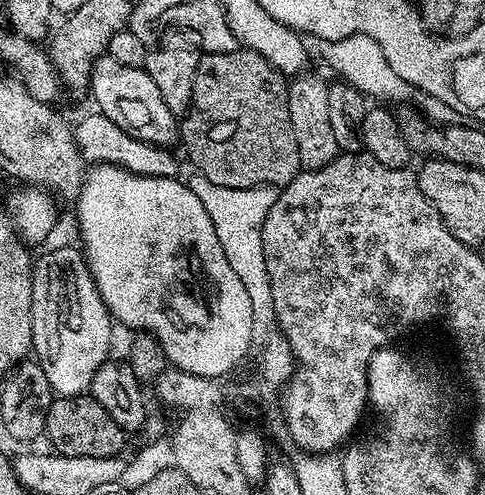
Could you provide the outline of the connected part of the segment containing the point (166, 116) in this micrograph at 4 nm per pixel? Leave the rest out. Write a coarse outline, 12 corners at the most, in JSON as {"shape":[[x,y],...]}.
{"shape":[[94,61],[94,106],[127,135],[166,147],[178,118],[144,68]]}

